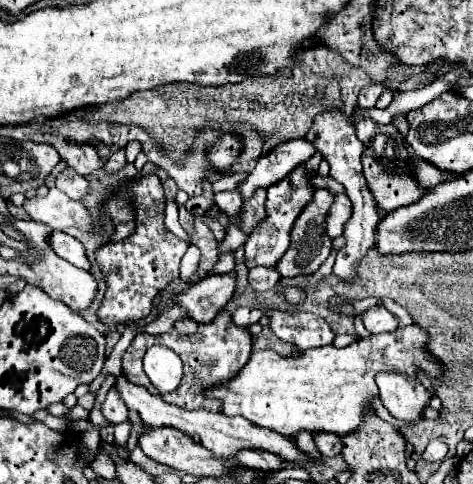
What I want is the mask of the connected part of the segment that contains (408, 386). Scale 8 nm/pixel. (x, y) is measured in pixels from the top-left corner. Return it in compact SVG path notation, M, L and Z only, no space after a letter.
M378 373L376 385L380 389L380 401L392 417L416 425L424 409L430 405L432 393L414 377L402 373Z

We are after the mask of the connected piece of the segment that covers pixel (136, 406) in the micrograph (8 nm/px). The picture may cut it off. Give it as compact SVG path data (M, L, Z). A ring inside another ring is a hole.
M122 375L114 383L116 391L120 391L120 397L124 399L128 411L136 411L144 423L150 427L174 427L186 435L198 435L202 439L202 445L212 451L212 455L220 455L220 459L234 459L244 449L264 449L268 453L280 455L286 461L308 461L310 455L302 451L294 439L288 439L288 435L276 435L276 431L268 431L262 427L256 427L254 423L248 423L244 417L226 417L224 413L210 413L210 411L184 411L176 405L166 403L160 395L150 395L144 387L136 383L128 383Z

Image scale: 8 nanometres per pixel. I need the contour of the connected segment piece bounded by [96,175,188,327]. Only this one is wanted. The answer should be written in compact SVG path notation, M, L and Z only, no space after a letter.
M142 175L138 179L122 179L116 193L130 201L136 221L136 231L118 243L102 245L96 251L96 263L106 281L104 301L96 311L96 317L106 327L118 327L130 319L140 321L150 315L154 297L180 275L180 259L188 249L188 243L170 233L164 225L164 189L158 175Z

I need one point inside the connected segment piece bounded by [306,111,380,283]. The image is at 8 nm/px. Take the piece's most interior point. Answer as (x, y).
(332, 136)

